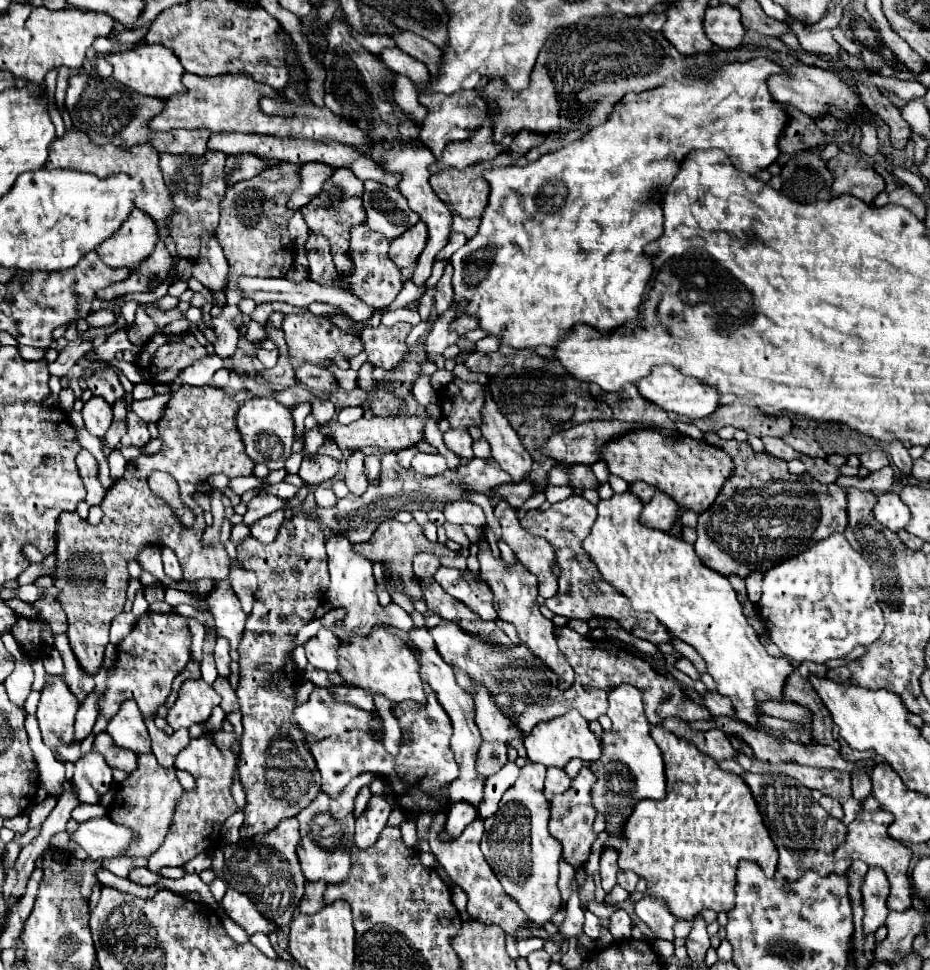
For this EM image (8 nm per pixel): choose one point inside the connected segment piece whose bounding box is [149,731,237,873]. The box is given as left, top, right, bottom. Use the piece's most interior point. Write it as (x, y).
(198, 815)

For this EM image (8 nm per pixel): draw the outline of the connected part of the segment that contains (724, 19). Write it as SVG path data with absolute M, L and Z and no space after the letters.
M731 5L709 7L705 13L705 33L721 49L739 49L743 45L745 29L741 25L741 13Z

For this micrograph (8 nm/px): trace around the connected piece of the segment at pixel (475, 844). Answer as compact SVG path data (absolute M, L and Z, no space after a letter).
M438 813L435 815L433 822L430 827L428 842L433 855L437 857L437 861L443 865L443 869L447 871L447 875L451 877L453 883L457 883L465 893L467 893L467 913L471 919L475 921L481 921L481 923L497 923L507 935L511 937L517 937L517 929L523 929L527 927L531 931L533 937L540 937L547 941L551 941L555 944L562 944L566 941L559 932L555 934L547 933L543 927L537 926L535 923L531 923L529 918L521 909L519 905L515 903L515 899L511 899L499 879L495 877L495 873L491 871L489 863L485 861L483 853L479 851L479 843L481 843L481 837L483 837L483 821L481 819L475 819L475 823L471 823L457 839L453 839L451 843L443 843L443 841L438 839L438 834L434 832L434 824L445 824L446 815L443 813Z

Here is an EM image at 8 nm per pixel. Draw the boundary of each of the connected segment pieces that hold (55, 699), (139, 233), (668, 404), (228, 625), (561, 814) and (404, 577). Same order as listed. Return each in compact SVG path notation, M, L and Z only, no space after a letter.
M59 675L45 683L37 707L37 721L47 747L69 745L73 741L73 723L79 709L77 697L69 693Z
M133 209L129 221L123 223L123 227L117 231L117 235L103 241L95 251L103 259L103 263L107 263L109 267L127 267L127 269L131 269L137 263L141 263L143 259L147 259L147 255L155 249L157 239L159 239L159 229L155 229L155 221L149 215L145 215L143 211Z
M671 365L655 367L649 377L645 377L637 383L637 387L645 399L659 405L667 413L673 411L673 413L685 415L689 419L707 417L721 405L719 403L719 391L715 391L715 387L707 387L705 383L699 383L699 379L691 379L691 375L683 375L679 369L673 369Z
M215 587L211 591L211 595L207 597L209 603L209 611L215 617L217 623L217 635L229 639L231 649L237 649L241 637L243 637L243 629L245 629L245 613L241 609L241 603L237 599L237 595L231 589L219 589Z
M583 765L581 771L579 771L579 775L571 781L571 787L565 793L555 795L555 799L551 799L549 831L563 845L563 857L573 867L581 867L581 865L587 863L587 859L591 855L591 845L597 839L595 833L593 833L595 809L591 805L591 795L589 795L589 789L591 789L593 783L595 783L593 771L587 765Z
M395 519L383 521L383 529L377 529L367 543L357 543L355 551L361 553L369 561L385 561L391 567L391 579L389 579L387 587L395 589L395 591L401 591L401 593L407 593L407 595L411 595L415 599L421 599L423 591L419 589L419 585L415 583L415 579L411 575L411 561L413 561L413 557L417 553L431 553L435 557L455 557L457 555L451 549L447 549L445 545L441 545L441 543L427 541L427 537L423 535L423 531L421 531L417 521L399 523Z

